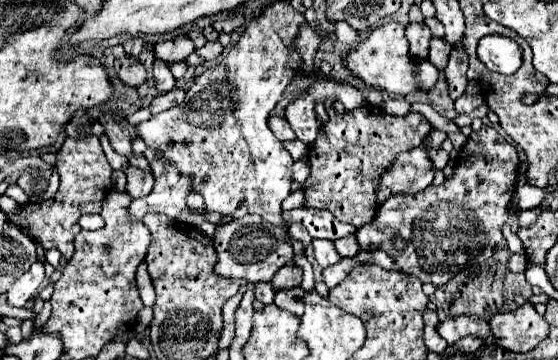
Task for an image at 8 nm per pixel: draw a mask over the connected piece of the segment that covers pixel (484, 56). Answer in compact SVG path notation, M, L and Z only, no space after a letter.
M501 34L483 36L483 42L479 42L479 60L493 72L513 74L521 66L521 48L515 40Z

